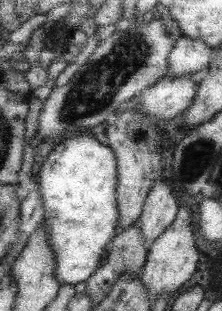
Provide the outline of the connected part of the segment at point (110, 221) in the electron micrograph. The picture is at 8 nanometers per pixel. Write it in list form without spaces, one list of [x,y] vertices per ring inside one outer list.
[[[84,130],[66,135],[64,140],[54,146],[52,152],[50,152],[48,158],[44,161],[38,175],[31,185],[38,188],[38,194],[42,196],[44,200],[44,226],[46,226],[46,232],[48,232],[48,244],[52,246],[54,250],[54,258],[56,258],[56,269],[54,269],[54,276],[58,278],[60,284],[78,284],[78,282],[84,282],[90,279],[92,272],[100,266],[100,260],[102,260],[102,254],[104,254],[104,248],[106,244],[114,238],[114,228],[119,226],[120,222],[120,210],[118,200],[118,188],[119,188],[119,164],[115,158],[115,153],[111,150],[110,146],[102,146],[98,142],[97,138],[92,138],[92,134],[84,134]]]

